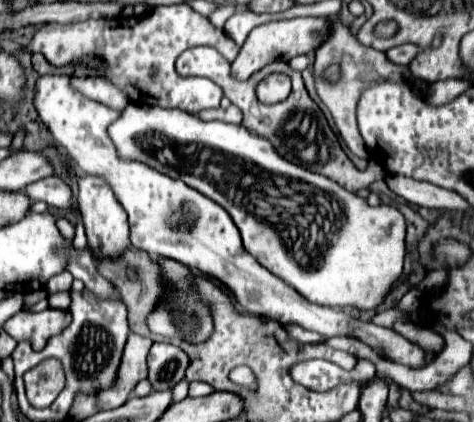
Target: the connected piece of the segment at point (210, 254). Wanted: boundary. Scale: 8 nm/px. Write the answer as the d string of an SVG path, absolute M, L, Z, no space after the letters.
M41 75L35 89L35 107L41 121L47 125L55 141L75 159L75 165L81 173L101 175L115 191L123 209L129 215L131 229L131 245L147 251L153 257L175 259L189 269L207 273L206 276L223 281L237 297L241 307L247 313L265 315L269 319L279 321L281 325L301 325L303 329L323 333L327 337L333 335L351 335L365 341L371 347L383 347L389 361L403 363L407 367L421 367L425 363L425 355L421 347L413 345L399 333L387 327L379 327L373 323L363 323L351 319L347 313L321 307L309 303L301 297L293 287L275 277L271 271L261 267L241 243L239 229L235 227L229 213L219 207L215 201L199 193L197 189L185 185L183 181L171 179L169 175L161 175L157 169L137 163L125 161L117 155L113 141L107 135L107 127L115 121L121 111L115 111L103 103L91 101L81 93L69 87L69 77L65 75Z

